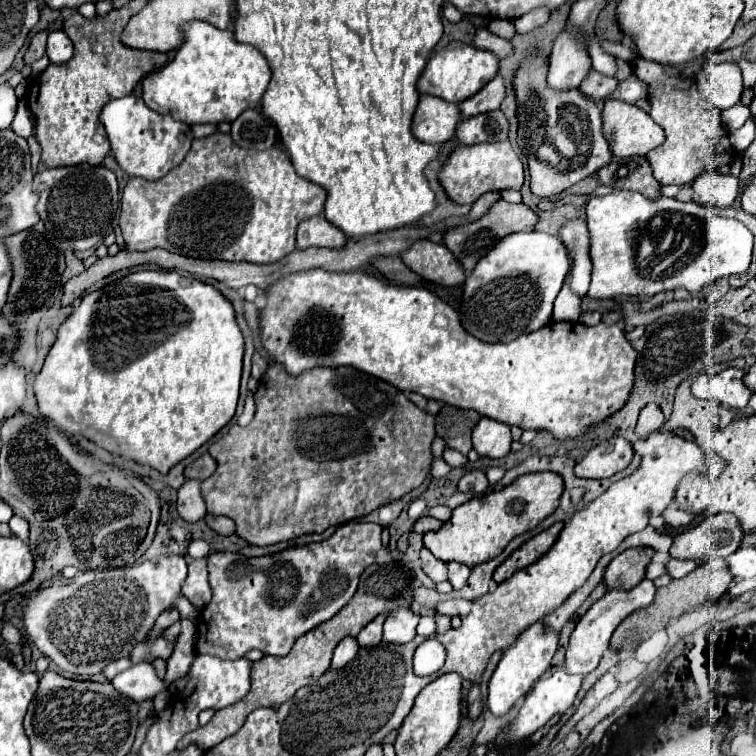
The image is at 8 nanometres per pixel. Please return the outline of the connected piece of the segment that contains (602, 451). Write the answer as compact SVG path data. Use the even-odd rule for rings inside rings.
M615 437L607 443L593 447L577 465L577 477L591 477L591 479L605 479L623 471L633 459L633 447L627 439Z

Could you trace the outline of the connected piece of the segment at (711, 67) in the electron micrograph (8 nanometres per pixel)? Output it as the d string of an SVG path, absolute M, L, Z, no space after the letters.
M709 63L697 75L697 87L701 95L721 111L737 105L745 89L737 63Z

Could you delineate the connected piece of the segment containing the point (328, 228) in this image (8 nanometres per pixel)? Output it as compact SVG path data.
M315 215L307 221L301 221L297 227L297 249L307 247L329 247L329 249L341 249L345 247L347 237L323 215Z

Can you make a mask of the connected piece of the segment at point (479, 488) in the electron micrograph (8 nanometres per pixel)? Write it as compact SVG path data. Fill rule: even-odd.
M475 469L475 471L469 471L467 475L463 475L463 479L459 481L459 491L463 493L473 493L473 495L485 495L489 483L487 483L487 477L481 469Z

